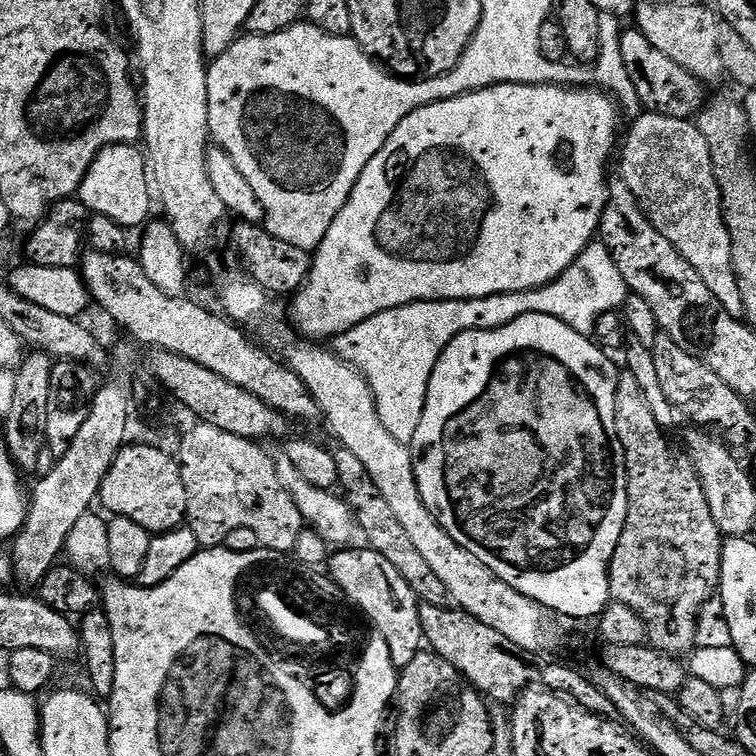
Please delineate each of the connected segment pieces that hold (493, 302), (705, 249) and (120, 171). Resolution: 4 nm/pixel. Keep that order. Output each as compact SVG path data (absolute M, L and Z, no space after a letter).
M593 242L584 247L582 254L578 254L575 262L559 278L551 280L546 286L529 292L494 294L473 300L420 300L417 304L386 310L382 314L374 314L374 318L366 318L366 322L335 337L334 351L349 364L356 365L366 378L376 399L382 426L386 426L386 430L390 430L394 438L410 442L414 438L414 430L418 430L418 422L422 422L422 410L434 366L446 346L458 334L467 332L469 328L501 328L526 314L546 314L550 318L566 322L566 326L578 330L578 334L591 337L595 333L598 318L602 318L602 314L607 312L623 309L624 300L629 295L622 274L618 274L614 258L610 258L610 250L606 250L602 242Z
M645 111L643 115L633 122L628 141L625 144L623 141L619 179L630 186L658 234L662 234L662 238L694 266L698 278L710 286L710 294L722 302L729 314L743 317L744 303L734 274L730 230L726 230L718 178L714 178L710 146L700 125L657 112Z
M112 144L103 148L77 192L77 197L91 213L114 218L127 228L141 227L151 217L152 200L154 204L148 160L145 153L138 149L131 144Z

